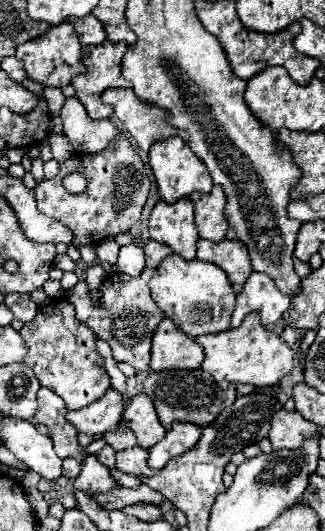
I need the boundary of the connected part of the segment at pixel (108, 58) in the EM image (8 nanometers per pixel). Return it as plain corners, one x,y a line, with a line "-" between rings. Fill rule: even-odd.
106,40
104,44
98,44
98,46
84,46
82,48
82,64
86,66
86,72
80,74
80,76
74,76
72,86
76,88
76,98
80,98
80,102
84,104
84,108
88,110
92,119
106,118
113,113
112,107
107,106
100,100
100,94
106,88
130,86
130,82
126,82
122,72
120,72
120,60
122,60
122,54
126,52
126,48
128,48
128,44
110,42
110,40

